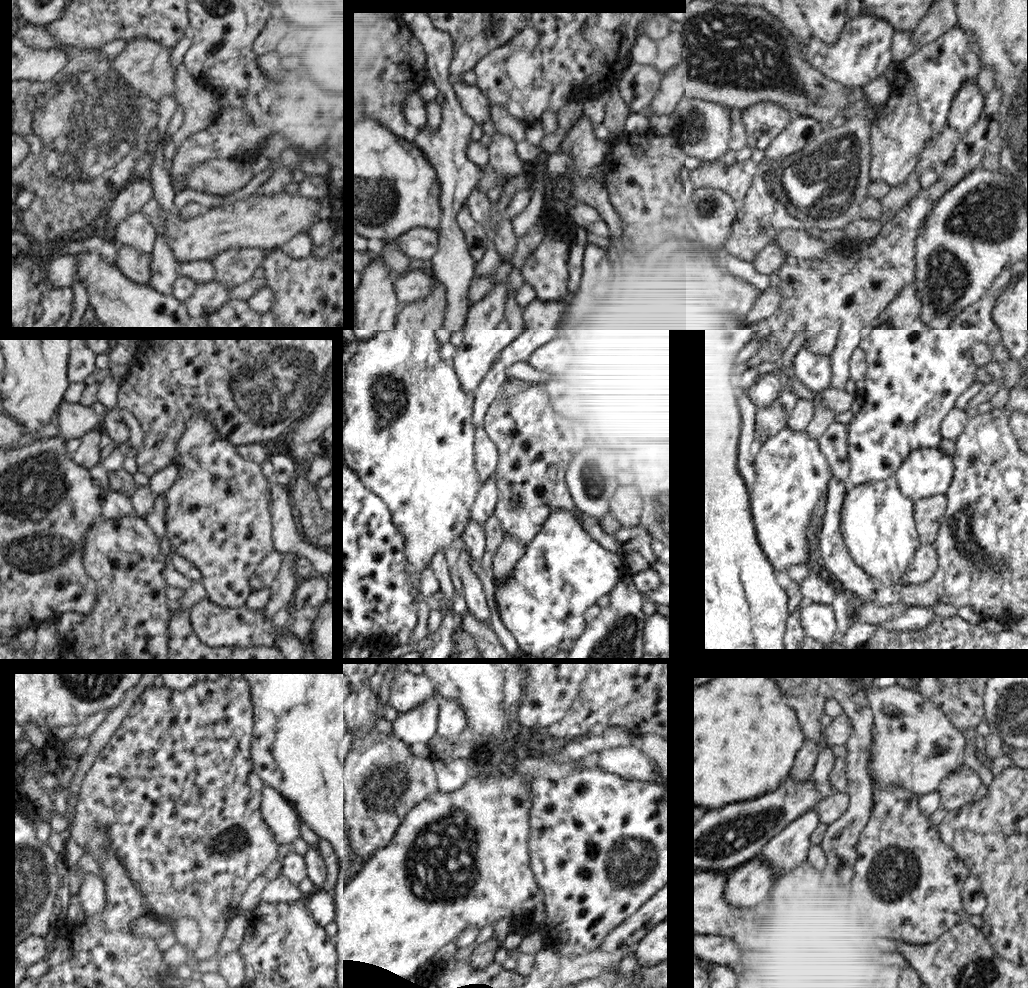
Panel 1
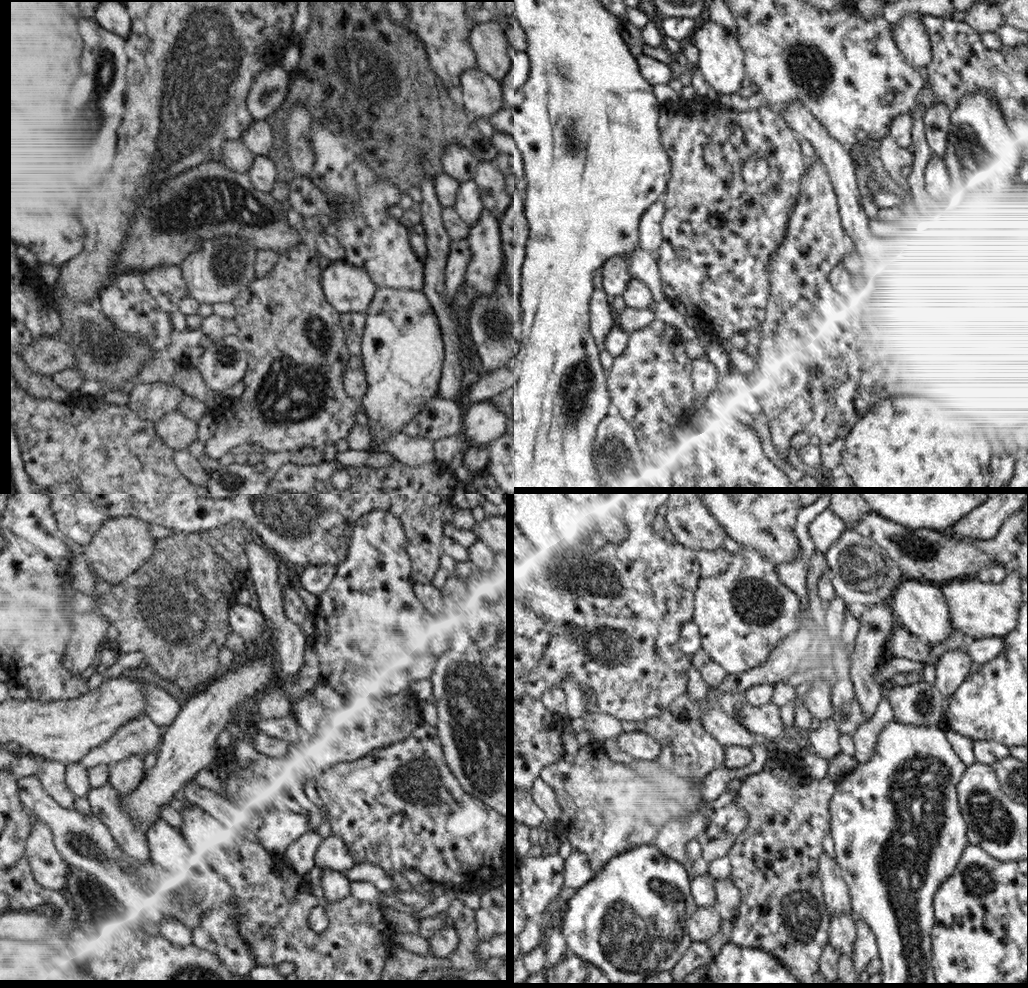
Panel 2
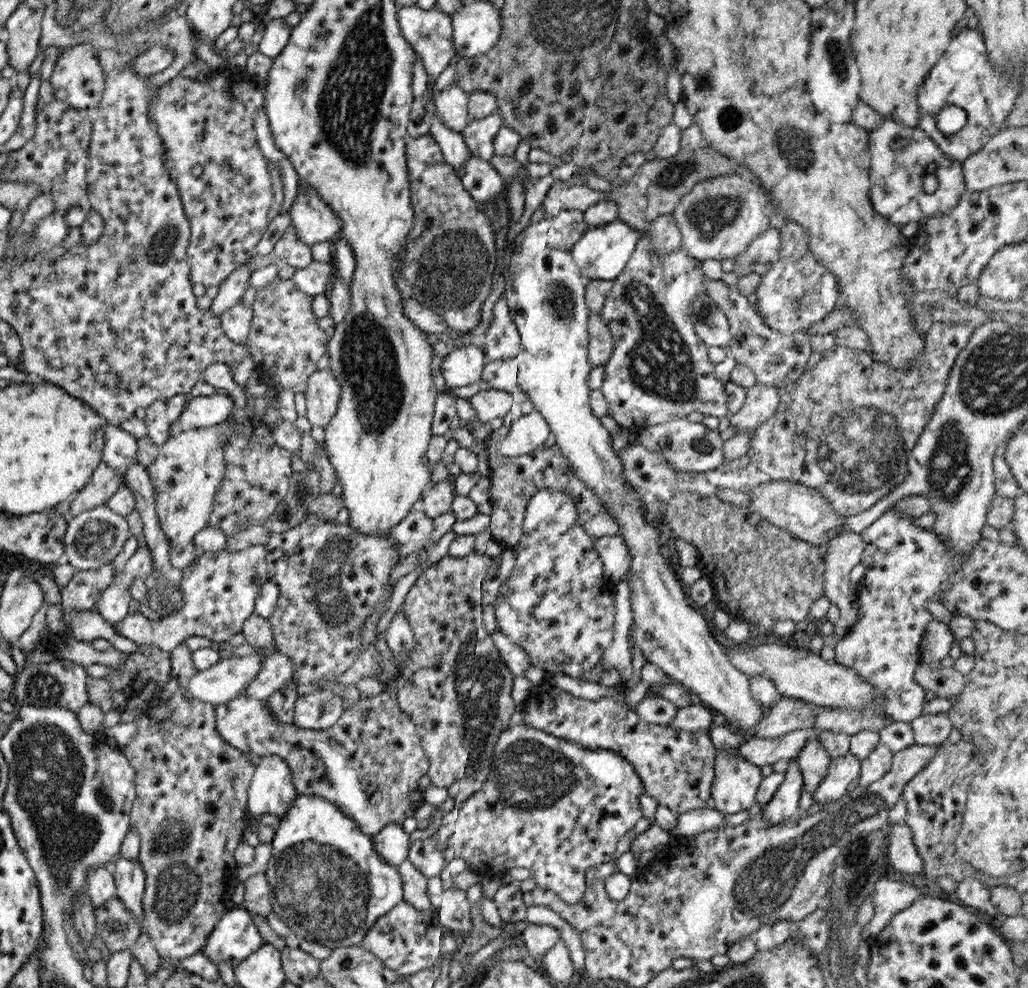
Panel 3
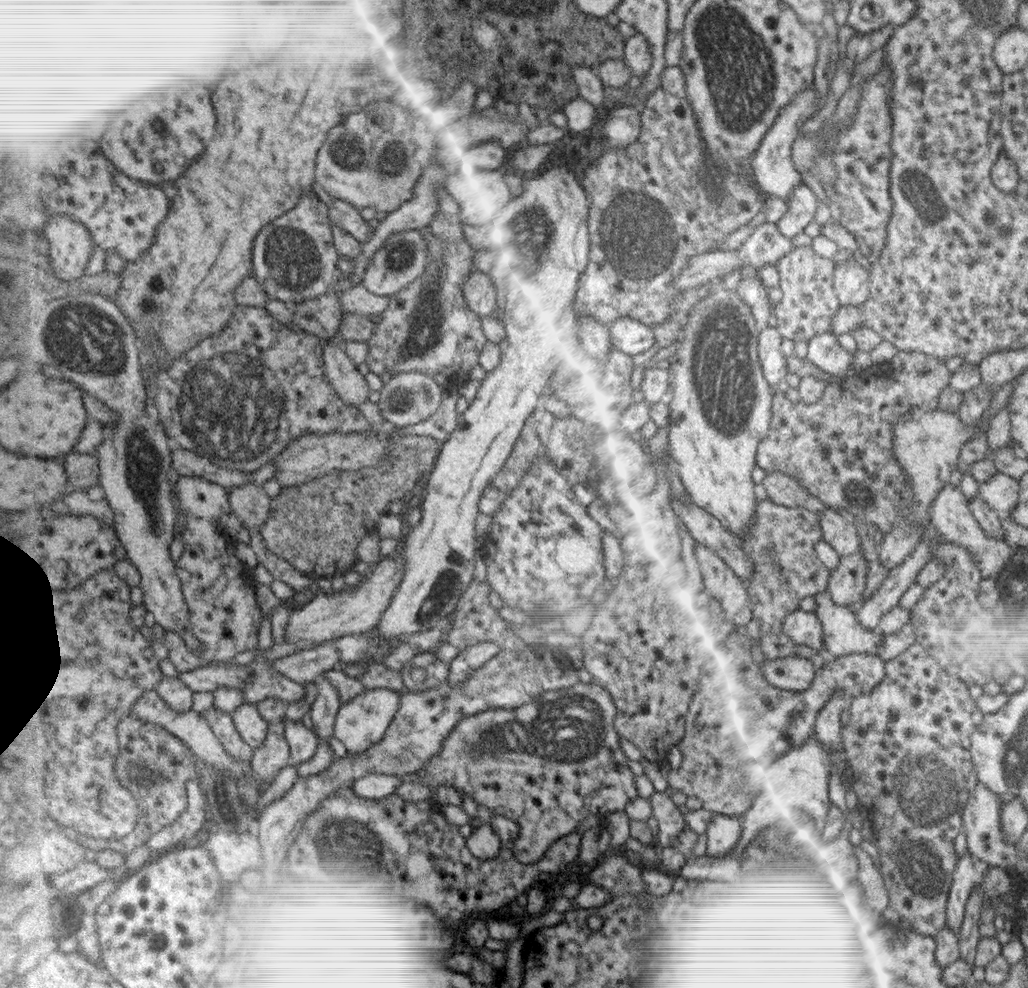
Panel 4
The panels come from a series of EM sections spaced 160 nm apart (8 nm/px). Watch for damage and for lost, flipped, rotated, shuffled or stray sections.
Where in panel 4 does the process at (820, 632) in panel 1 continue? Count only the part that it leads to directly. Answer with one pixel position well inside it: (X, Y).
(633, 337)

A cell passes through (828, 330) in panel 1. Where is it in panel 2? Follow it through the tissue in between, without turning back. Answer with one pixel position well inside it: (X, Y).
(457, 161)

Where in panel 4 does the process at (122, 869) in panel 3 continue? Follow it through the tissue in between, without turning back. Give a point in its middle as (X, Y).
(971, 871)

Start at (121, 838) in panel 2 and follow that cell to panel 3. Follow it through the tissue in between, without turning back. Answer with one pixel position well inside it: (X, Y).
(841, 770)

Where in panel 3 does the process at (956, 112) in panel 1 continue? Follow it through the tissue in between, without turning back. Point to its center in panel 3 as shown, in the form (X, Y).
(1008, 272)

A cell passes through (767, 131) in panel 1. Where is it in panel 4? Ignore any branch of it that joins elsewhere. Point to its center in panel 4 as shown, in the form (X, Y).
(344, 216)

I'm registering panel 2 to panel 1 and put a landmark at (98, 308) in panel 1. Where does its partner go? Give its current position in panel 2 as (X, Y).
(184, 791)

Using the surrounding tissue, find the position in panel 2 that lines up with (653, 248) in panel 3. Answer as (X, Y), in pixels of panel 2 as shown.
(288, 281)

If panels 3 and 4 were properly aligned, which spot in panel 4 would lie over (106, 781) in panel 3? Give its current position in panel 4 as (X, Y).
(992, 743)

